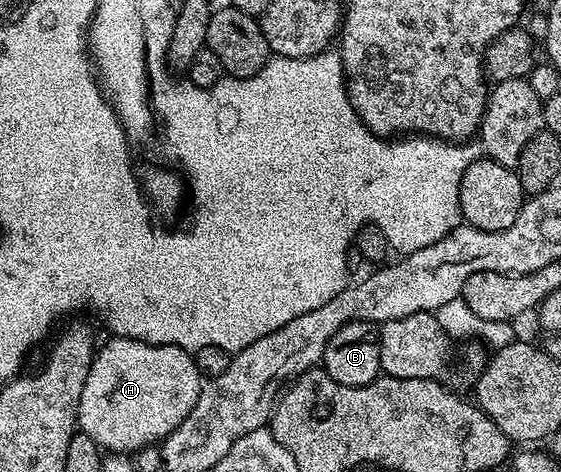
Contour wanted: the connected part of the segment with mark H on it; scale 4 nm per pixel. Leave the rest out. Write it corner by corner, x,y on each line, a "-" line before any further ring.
116,336
110,337
109,342
100,345
96,351
90,370
81,391
81,398
78,406
77,424
78,429
91,440
95,440
97,446
101,447
102,451
116,455
130,455
133,452
151,444
164,441
171,432
175,430
183,422
187,420
192,408
195,406
196,400
199,398
199,392
203,385
203,375
198,371
196,357
185,349
179,348
177,345
151,345
145,341
131,340
130,338
119,338

